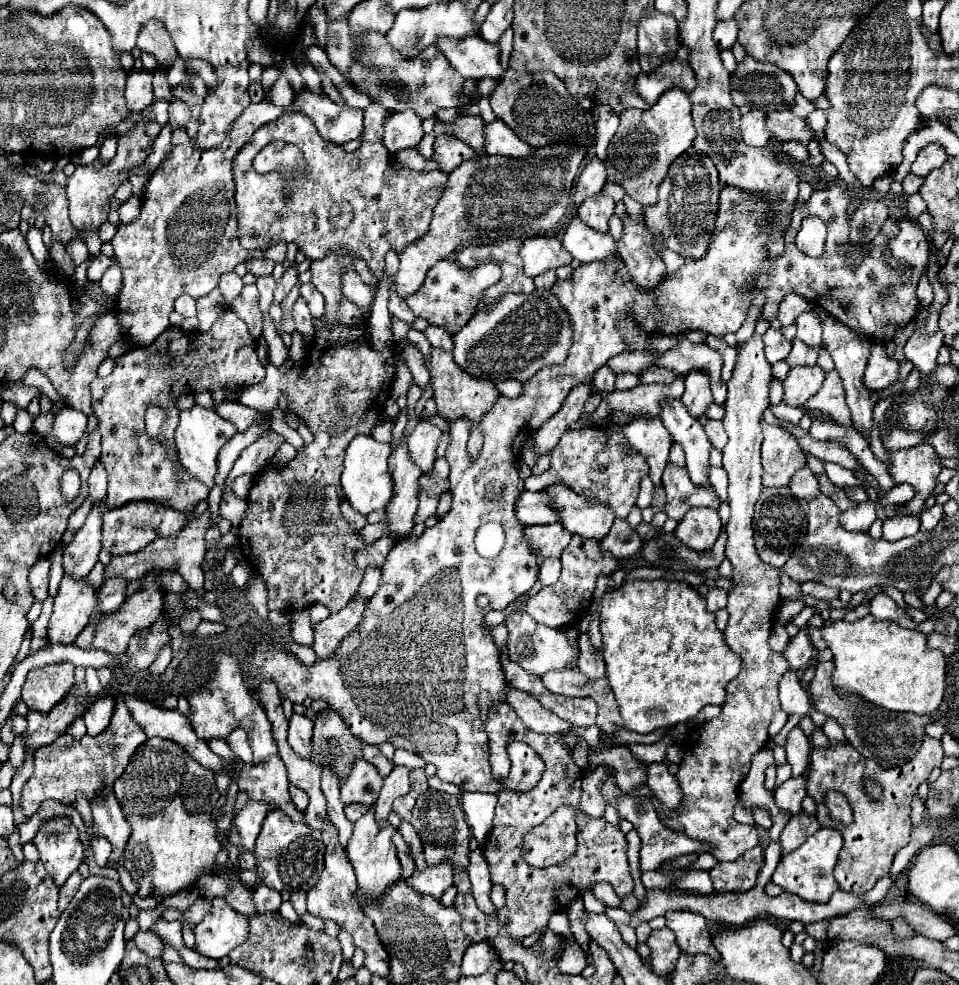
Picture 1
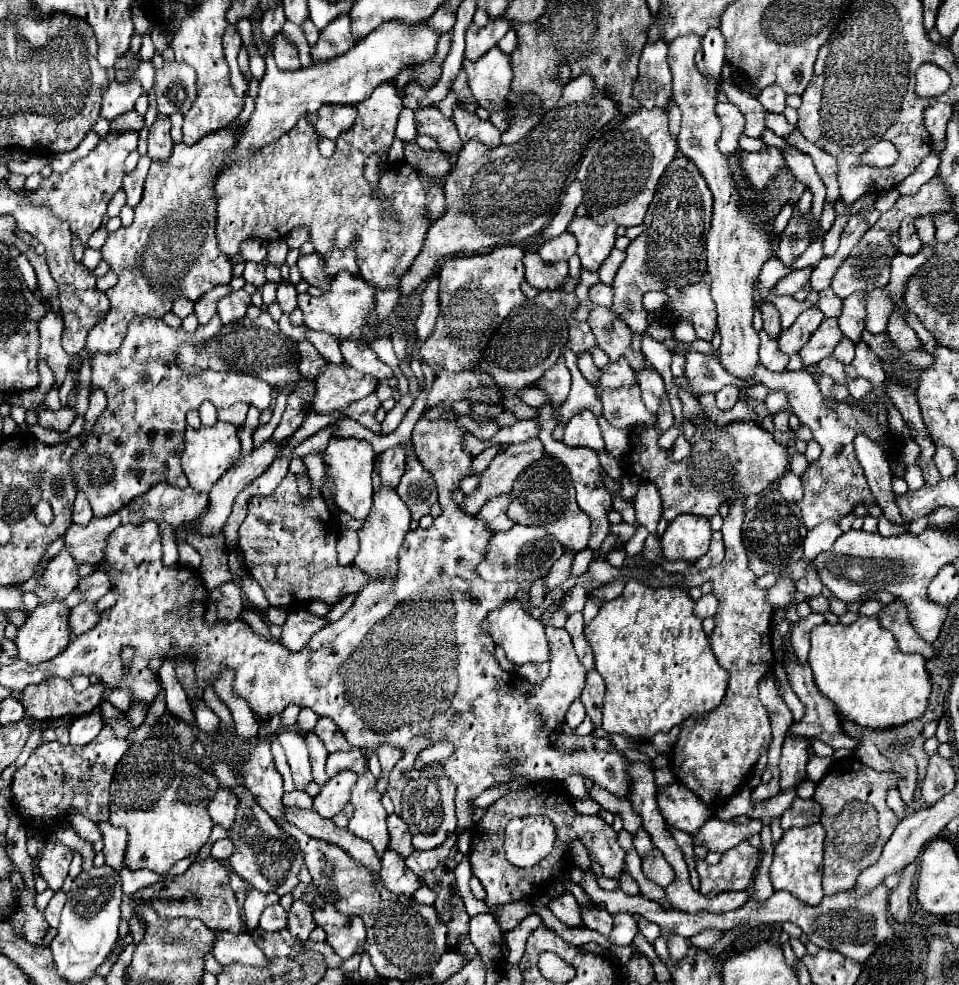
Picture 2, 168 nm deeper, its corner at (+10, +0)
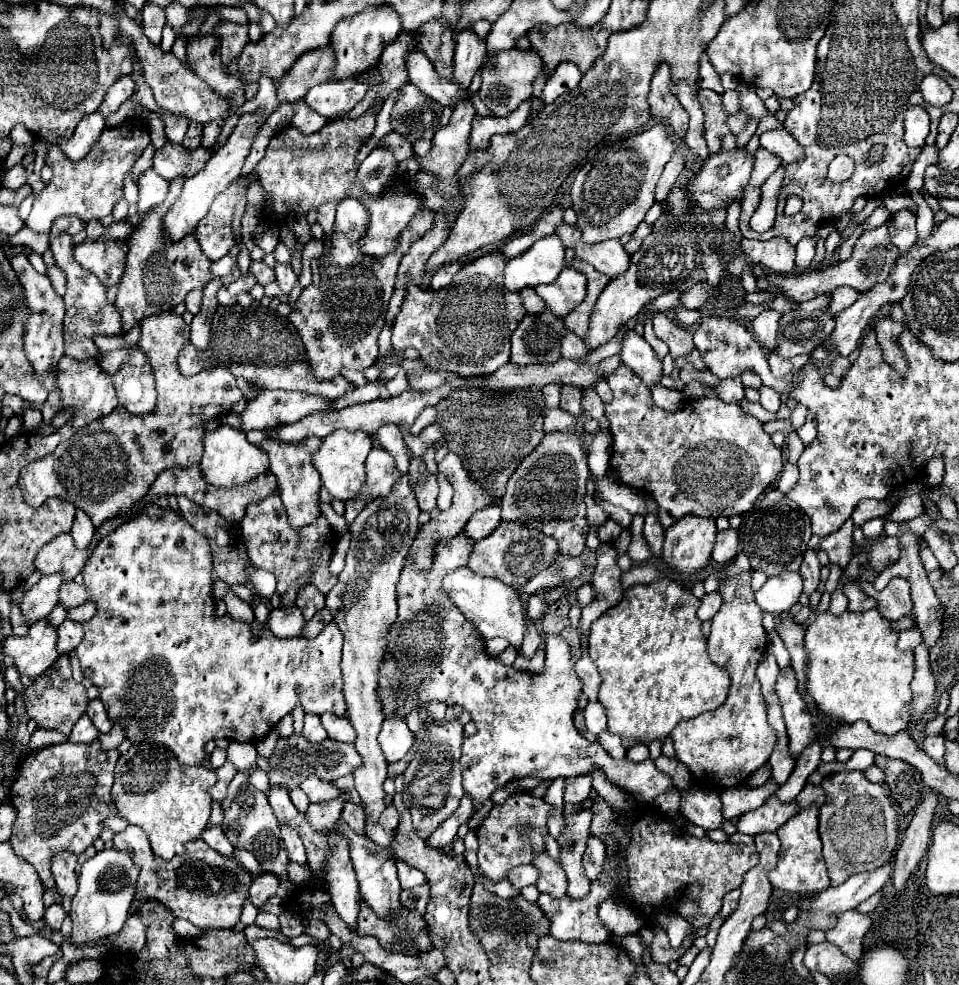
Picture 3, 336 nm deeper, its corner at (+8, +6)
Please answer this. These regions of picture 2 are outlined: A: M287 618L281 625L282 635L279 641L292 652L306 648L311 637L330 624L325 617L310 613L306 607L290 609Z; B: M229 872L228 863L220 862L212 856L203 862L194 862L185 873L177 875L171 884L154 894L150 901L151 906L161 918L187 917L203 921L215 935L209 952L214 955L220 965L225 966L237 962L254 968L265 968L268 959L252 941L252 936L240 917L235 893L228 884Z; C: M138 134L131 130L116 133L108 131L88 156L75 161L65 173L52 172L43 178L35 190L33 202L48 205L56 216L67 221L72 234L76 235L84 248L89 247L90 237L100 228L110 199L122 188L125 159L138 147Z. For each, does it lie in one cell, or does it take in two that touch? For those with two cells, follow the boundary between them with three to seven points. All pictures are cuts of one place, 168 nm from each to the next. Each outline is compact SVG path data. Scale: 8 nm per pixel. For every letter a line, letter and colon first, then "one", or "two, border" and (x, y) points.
A: one
B: two, border (213, 930), (229, 930), (237, 933), (247, 931)
C: one

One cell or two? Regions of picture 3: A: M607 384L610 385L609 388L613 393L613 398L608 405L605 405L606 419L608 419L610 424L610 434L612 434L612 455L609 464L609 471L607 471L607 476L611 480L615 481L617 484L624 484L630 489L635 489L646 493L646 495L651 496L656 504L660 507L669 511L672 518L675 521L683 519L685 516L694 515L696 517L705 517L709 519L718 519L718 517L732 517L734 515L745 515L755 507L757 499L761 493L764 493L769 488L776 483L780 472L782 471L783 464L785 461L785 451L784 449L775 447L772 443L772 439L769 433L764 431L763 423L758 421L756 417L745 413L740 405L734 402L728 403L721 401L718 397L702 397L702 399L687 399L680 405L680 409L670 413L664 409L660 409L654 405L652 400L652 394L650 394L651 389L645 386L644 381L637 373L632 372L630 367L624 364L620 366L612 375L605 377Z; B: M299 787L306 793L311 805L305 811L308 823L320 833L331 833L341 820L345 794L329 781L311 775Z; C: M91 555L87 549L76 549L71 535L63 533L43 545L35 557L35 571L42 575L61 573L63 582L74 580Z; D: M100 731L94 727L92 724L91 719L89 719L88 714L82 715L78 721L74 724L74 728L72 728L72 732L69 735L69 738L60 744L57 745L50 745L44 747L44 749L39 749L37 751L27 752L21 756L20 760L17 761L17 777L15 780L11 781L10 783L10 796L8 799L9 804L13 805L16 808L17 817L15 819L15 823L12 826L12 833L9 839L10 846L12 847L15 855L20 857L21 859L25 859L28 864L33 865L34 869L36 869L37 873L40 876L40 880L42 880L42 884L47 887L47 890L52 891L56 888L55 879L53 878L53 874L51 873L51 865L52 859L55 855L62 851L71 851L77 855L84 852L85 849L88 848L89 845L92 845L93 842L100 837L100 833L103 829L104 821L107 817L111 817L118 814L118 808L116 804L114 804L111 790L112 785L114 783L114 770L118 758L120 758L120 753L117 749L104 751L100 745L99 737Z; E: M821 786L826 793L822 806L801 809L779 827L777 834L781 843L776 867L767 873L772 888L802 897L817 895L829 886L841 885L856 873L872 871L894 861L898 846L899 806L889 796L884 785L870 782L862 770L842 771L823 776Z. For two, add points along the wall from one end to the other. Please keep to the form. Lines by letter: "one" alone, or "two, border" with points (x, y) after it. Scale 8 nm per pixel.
A: one
B: two, border (343, 794), (329, 800), (313, 802), (311, 804)
C: one
D: two, border (68, 740), (87, 743), (96, 740)
E: two, border (819, 806), (818, 835), (822, 844), (822, 858), (831, 885)

